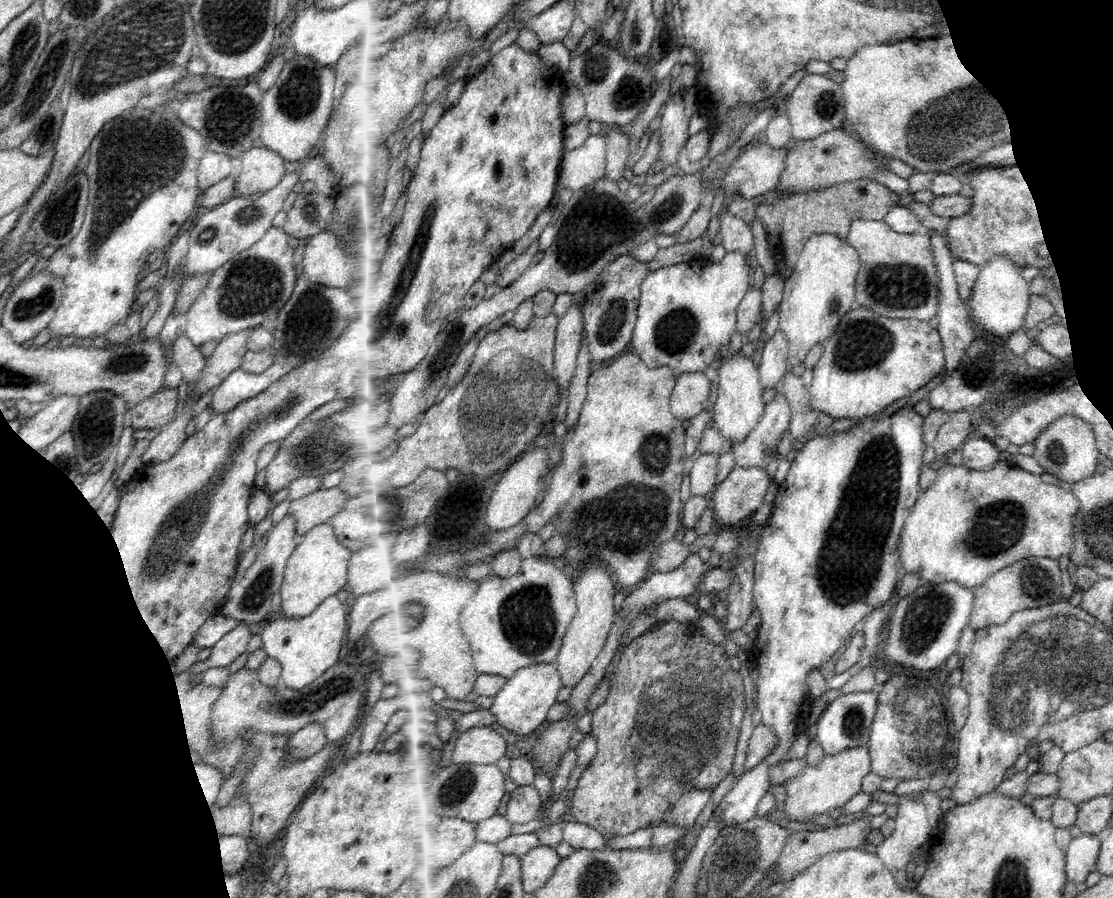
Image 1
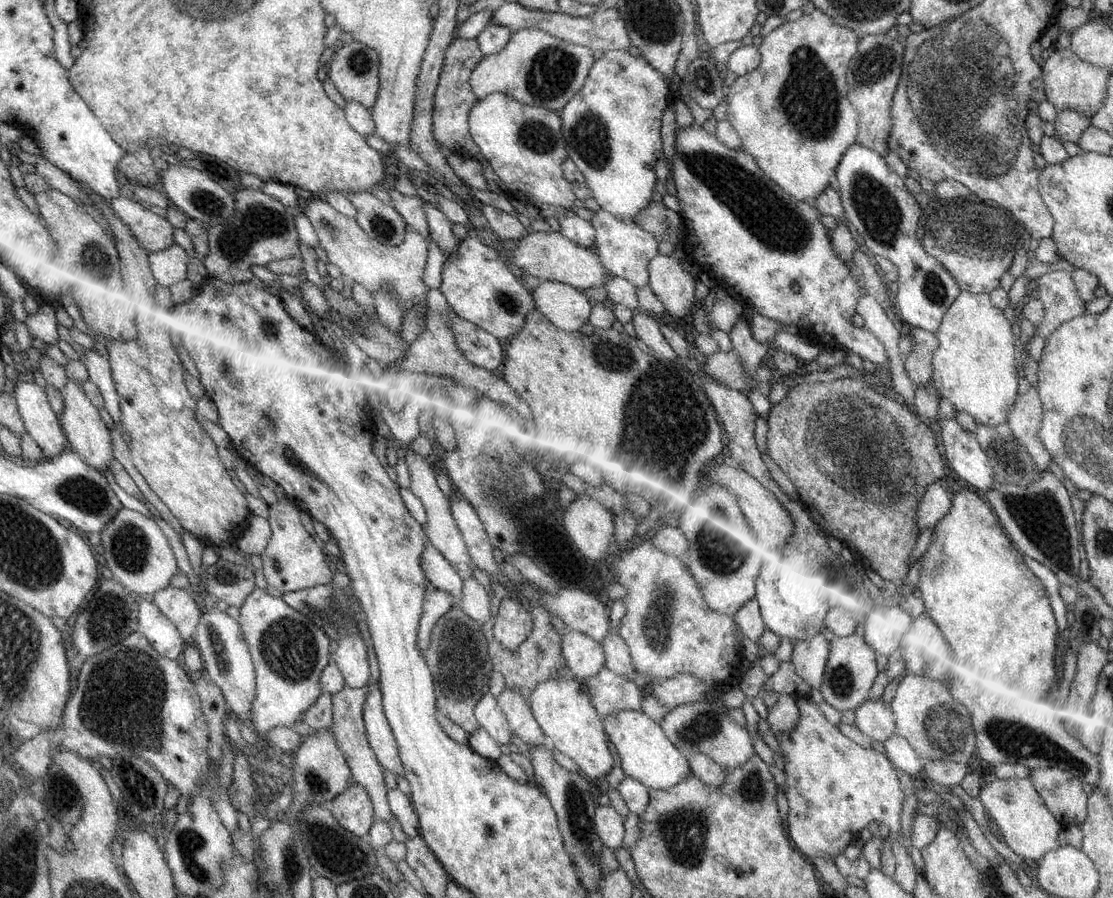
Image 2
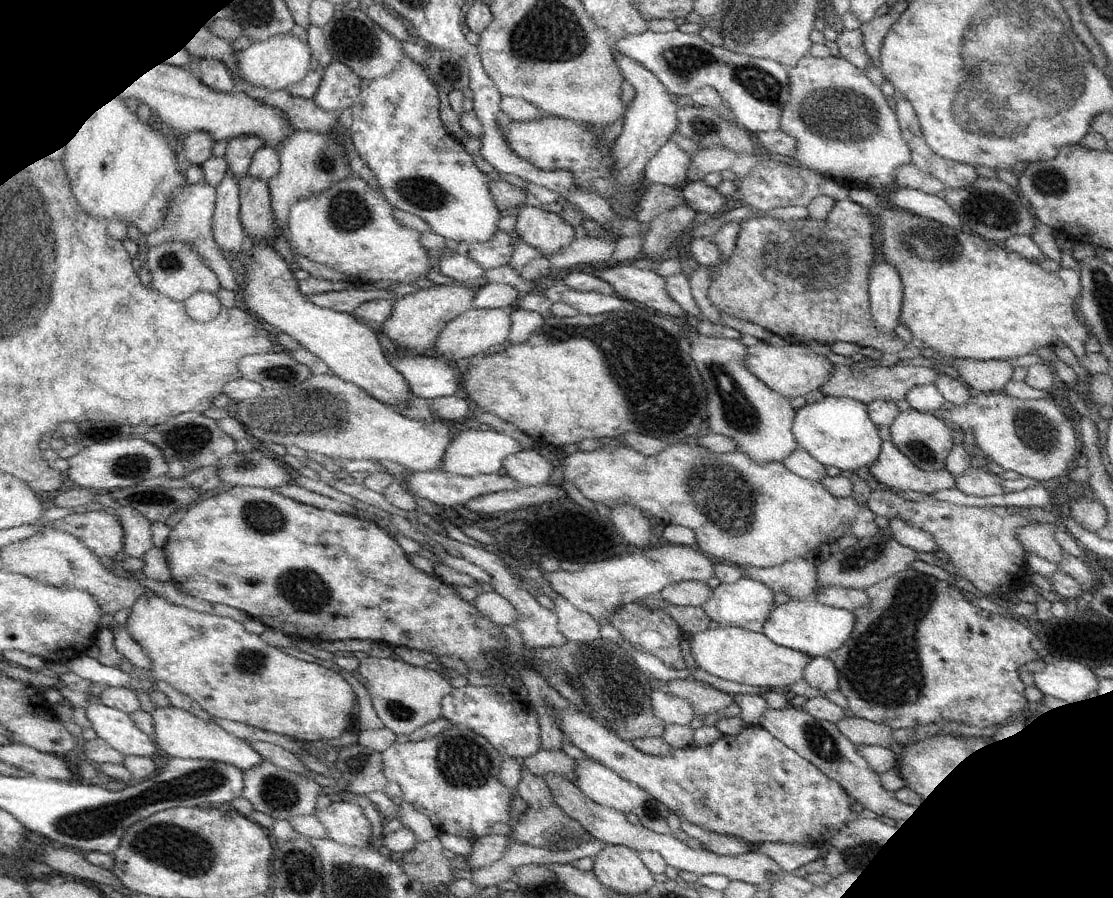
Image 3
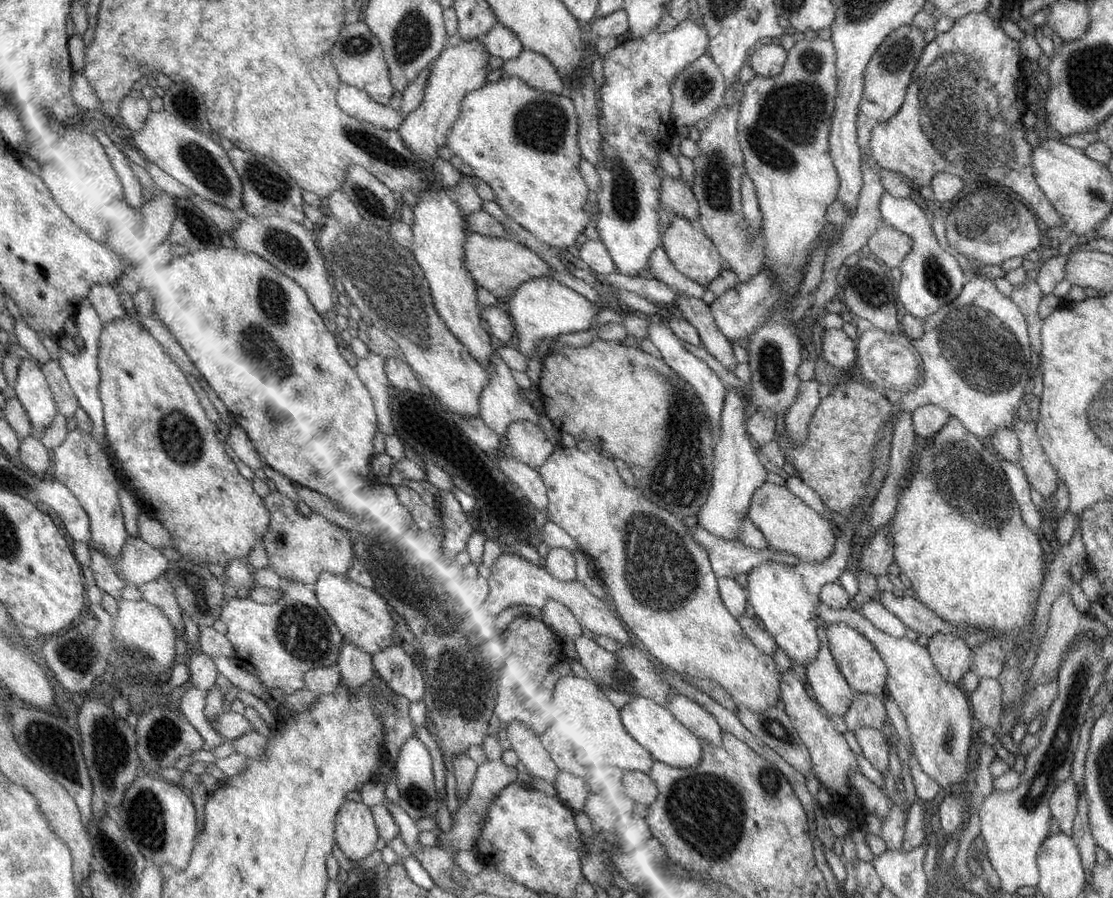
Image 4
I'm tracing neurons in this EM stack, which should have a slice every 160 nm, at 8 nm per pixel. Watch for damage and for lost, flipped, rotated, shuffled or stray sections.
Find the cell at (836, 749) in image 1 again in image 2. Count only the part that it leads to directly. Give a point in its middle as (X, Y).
(875, 202)

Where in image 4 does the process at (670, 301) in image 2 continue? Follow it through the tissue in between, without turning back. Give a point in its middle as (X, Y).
(693, 254)

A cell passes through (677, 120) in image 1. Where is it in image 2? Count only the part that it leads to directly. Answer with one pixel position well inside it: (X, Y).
(364, 260)

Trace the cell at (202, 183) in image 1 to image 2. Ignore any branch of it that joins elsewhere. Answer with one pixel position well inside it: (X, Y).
(157, 626)

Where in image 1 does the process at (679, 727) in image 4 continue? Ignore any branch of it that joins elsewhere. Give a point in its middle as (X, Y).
(304, 649)

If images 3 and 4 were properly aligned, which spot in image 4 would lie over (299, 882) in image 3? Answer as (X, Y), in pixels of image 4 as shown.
(90, 643)

